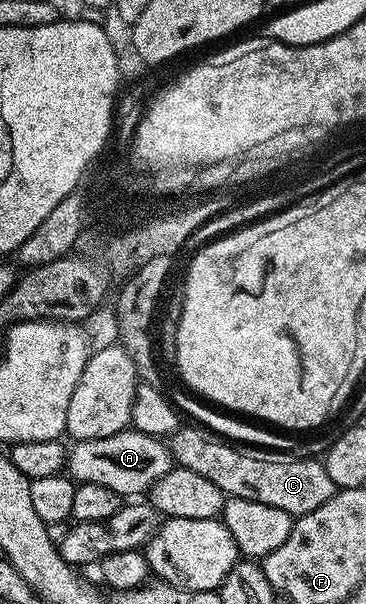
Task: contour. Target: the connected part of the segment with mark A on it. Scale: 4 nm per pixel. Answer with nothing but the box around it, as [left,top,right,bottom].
[65,427,172,499]

